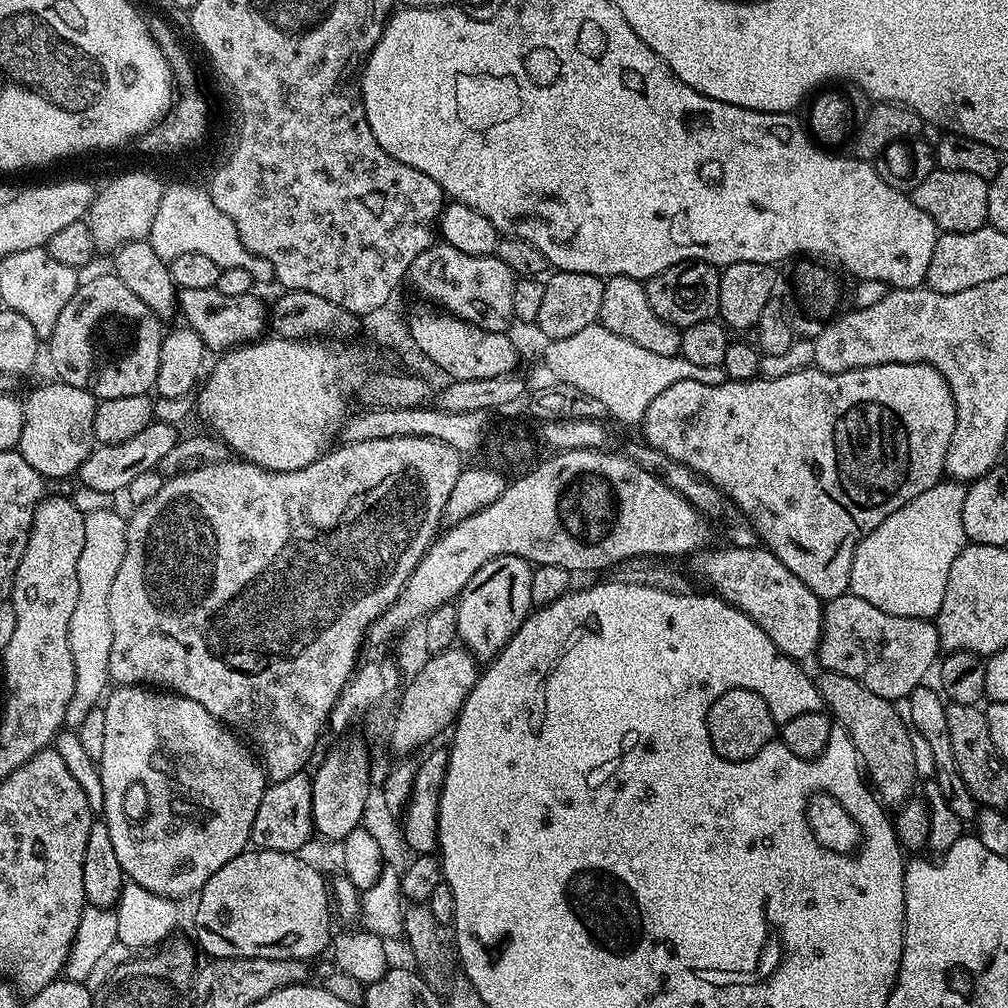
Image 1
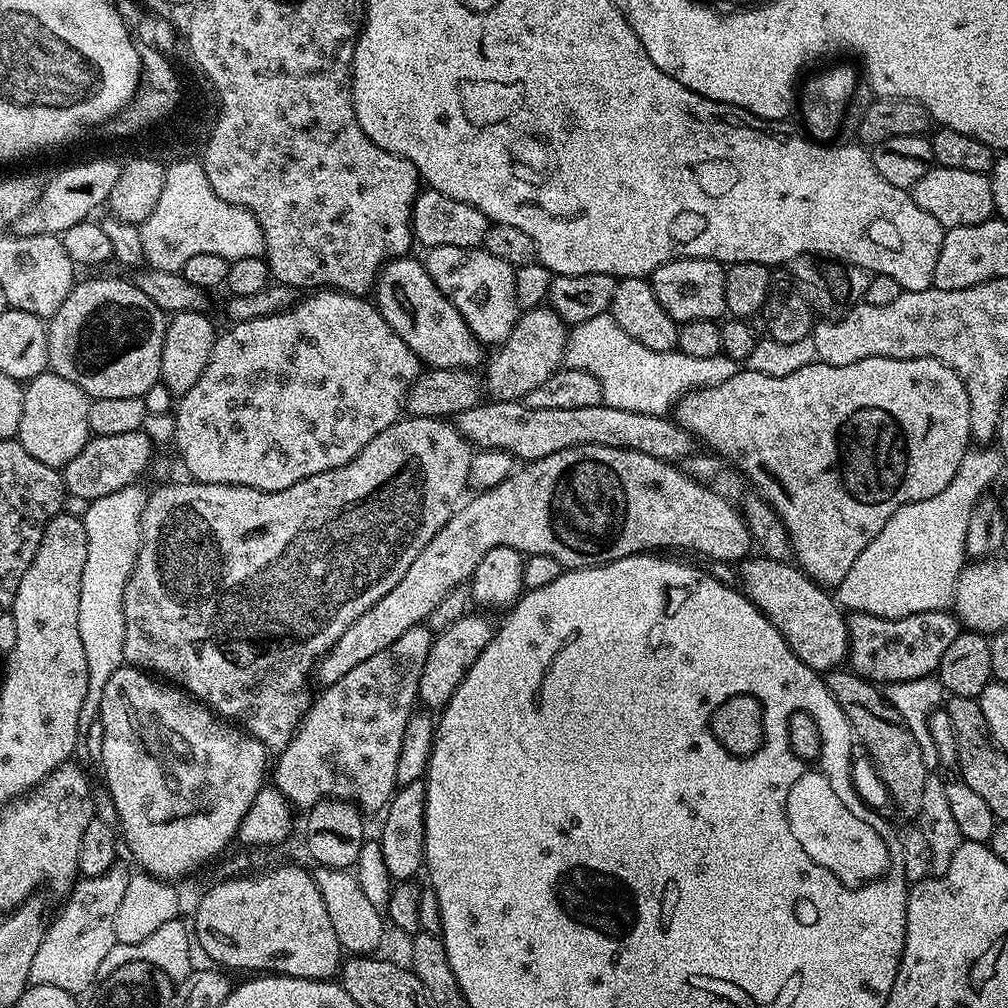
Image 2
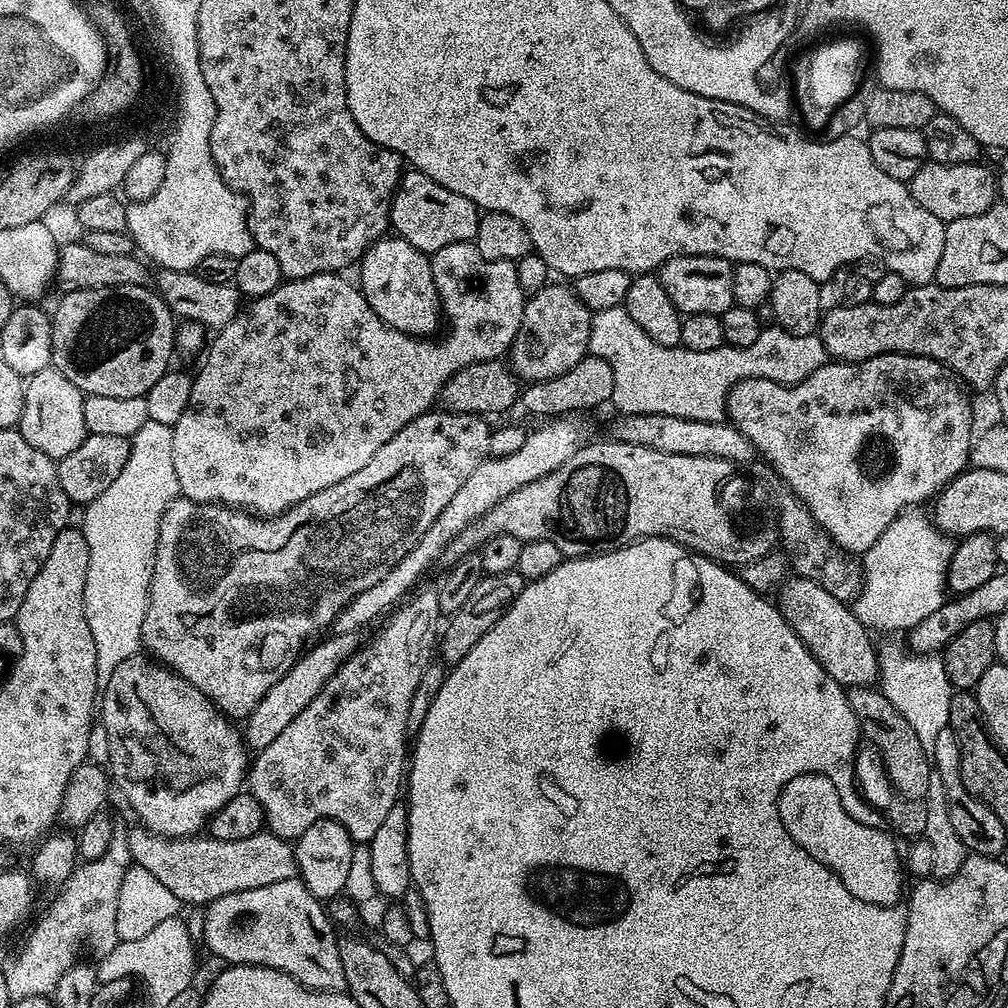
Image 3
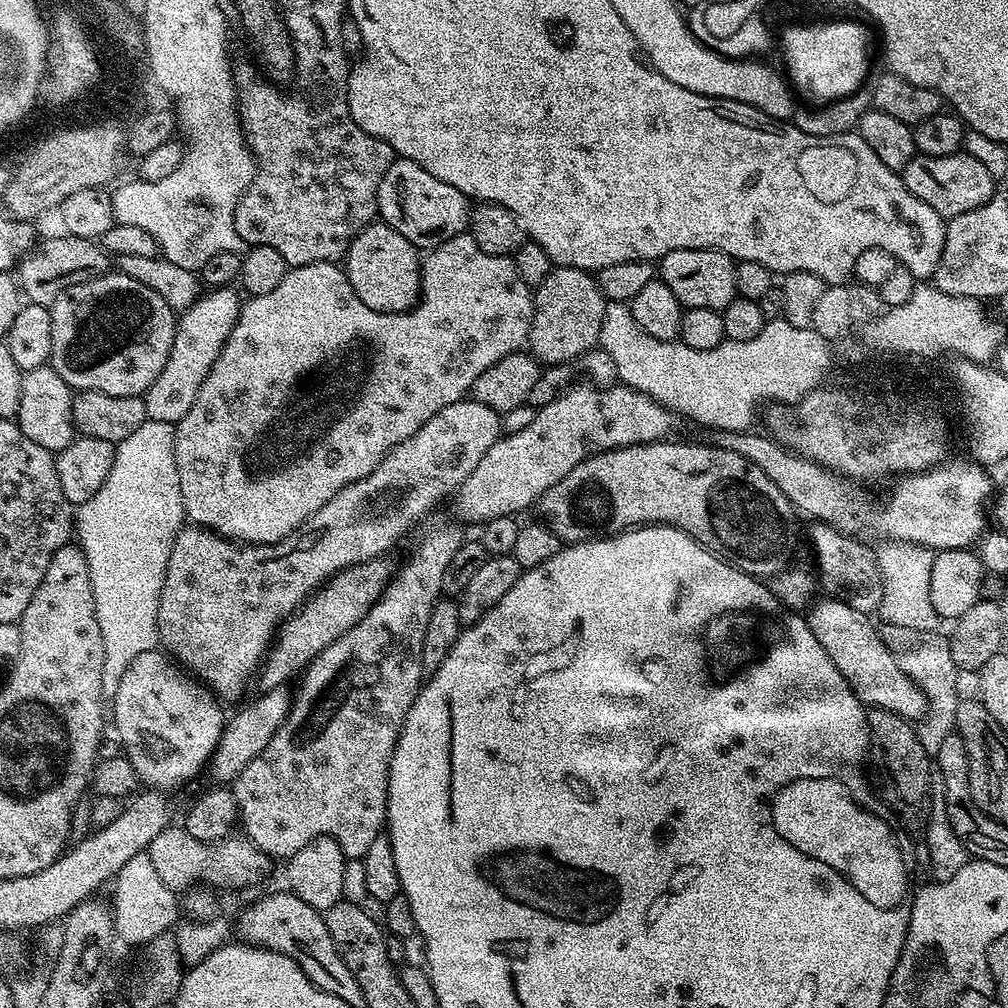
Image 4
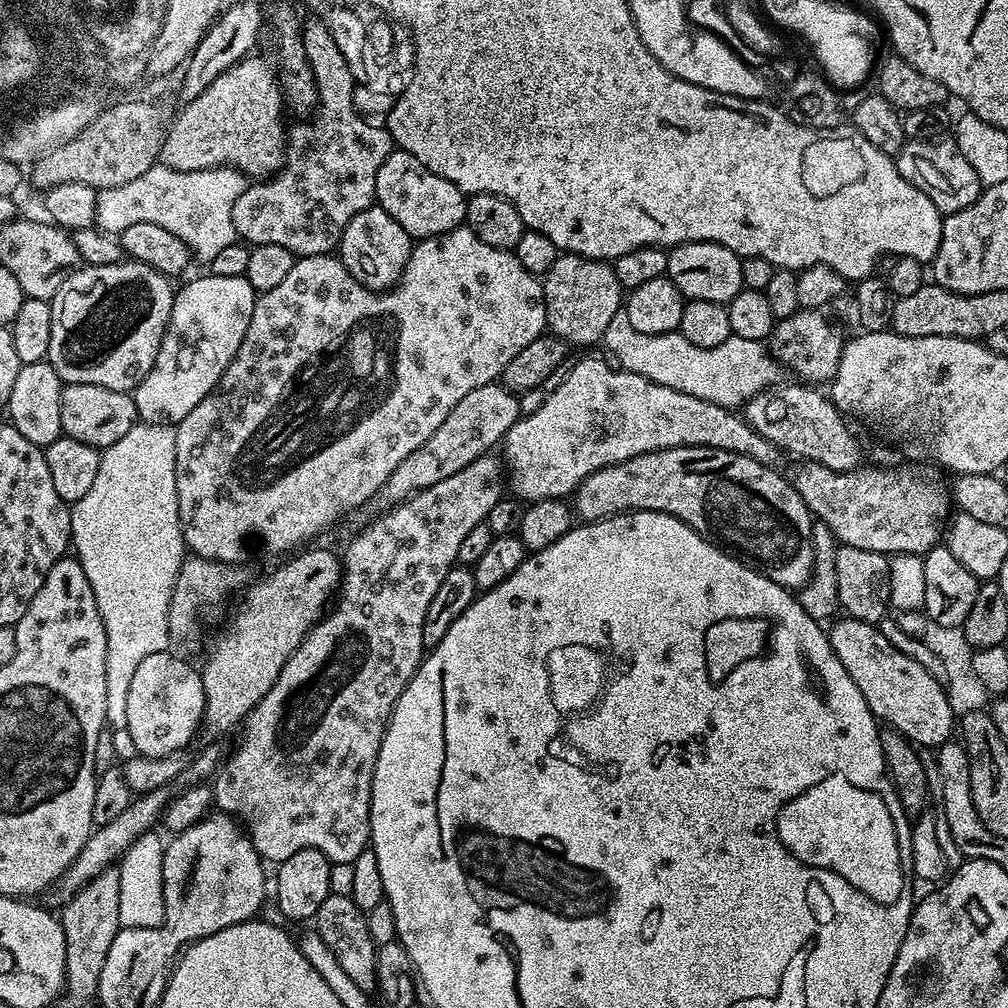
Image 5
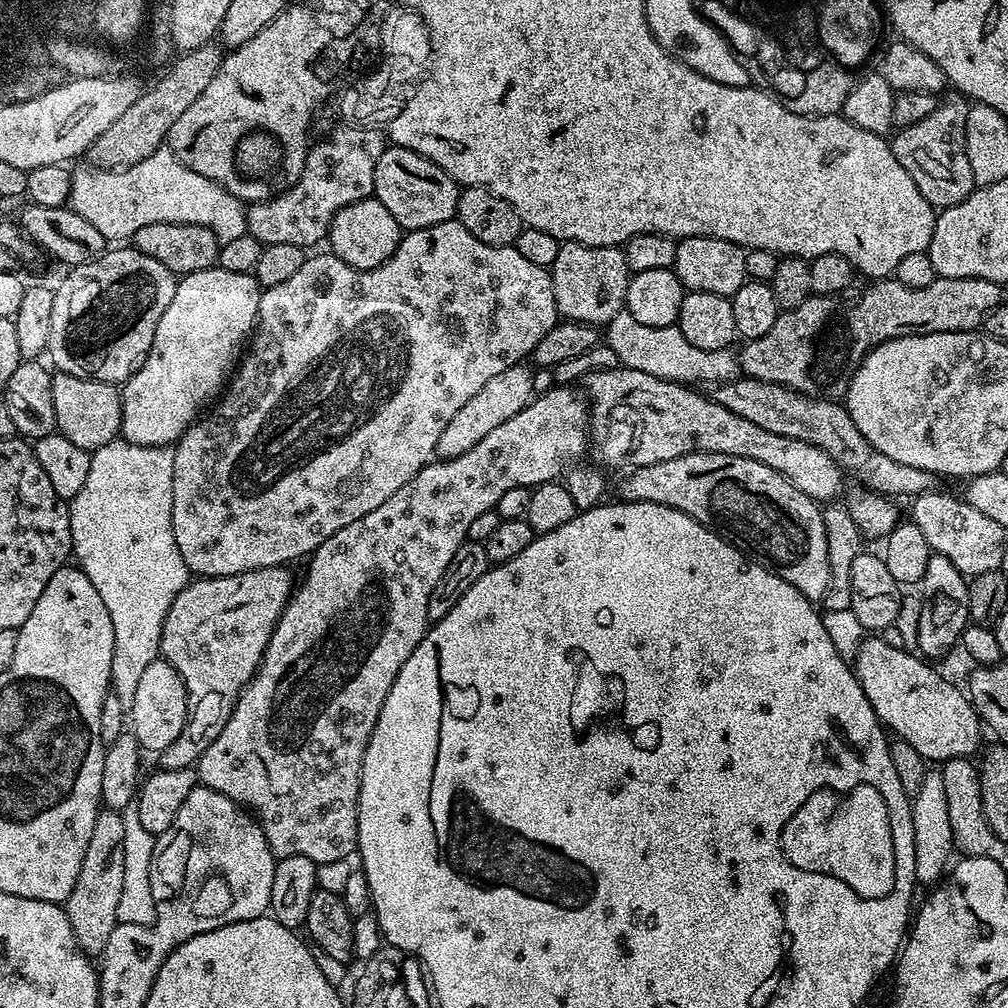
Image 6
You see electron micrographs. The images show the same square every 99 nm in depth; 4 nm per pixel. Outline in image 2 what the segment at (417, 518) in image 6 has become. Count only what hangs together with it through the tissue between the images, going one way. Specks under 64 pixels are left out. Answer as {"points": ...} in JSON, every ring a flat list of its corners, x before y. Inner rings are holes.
{"points":[[424,624,414,625,406,630,406,634,402,634,402,638,398,638,398,642,394,642,394,646,386,646,386,650,382,650,382,654,374,654,374,658,366,658,366,662,354,666,354,670,338,678,338,682,327,685,324,693,311,701,294,738,275,757,270,772,271,783,293,809,307,810,329,798,347,800,365,813,379,813,387,809,388,801,398,787,398,750,402,750,402,733,406,731,406,722,418,704,420,679,430,654,433,635,432,629]]}

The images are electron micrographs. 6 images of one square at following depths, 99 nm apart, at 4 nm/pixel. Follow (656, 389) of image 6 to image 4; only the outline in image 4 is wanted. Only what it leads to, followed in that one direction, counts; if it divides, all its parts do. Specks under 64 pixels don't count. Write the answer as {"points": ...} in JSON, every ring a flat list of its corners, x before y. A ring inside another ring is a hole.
{"points":[[591,382,573,383,564,389,559,396,546,406,536,409,534,422,518,434,504,434,490,450,474,470,470,470,470,478,466,478,454,493,456,500,456,512,468,524,483,525,490,518,502,518,503,516,516,516,523,508,528,508,537,503,540,495,550,486,562,482,578,462,590,458,599,452,609,452,615,448,625,448,631,444,654,444,658,440,667,440,678,423,675,412,671,412,666,406,662,406,654,398,642,394,638,390,628,388,622,383,615,383,611,388,597,388]]}

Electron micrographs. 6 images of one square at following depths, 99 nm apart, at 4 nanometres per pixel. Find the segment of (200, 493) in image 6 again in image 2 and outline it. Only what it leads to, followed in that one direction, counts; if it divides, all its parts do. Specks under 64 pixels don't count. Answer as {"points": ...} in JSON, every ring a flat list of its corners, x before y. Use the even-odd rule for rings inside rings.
{"points":[[438,246,429,249,426,255,428,256,424,258,424,265,434,278,435,285,446,294,446,298,450,298,458,314,463,315,481,344,485,346,503,344,516,325,518,315,514,294,516,269,502,262,502,258,485,252,483,247],[346,293,346,300,352,302,352,316,336,318,336,326,330,332,322,330,316,338,316,300,310,294,305,295,306,320,272,320,269,316,251,318,249,321,238,321,231,325,229,332,221,331,216,337,216,344,210,354,206,368,194,386,187,390,184,396,179,397,174,408,176,429,172,431,171,439,176,440,176,448,180,451,180,460,189,472,191,479,197,484,237,484,250,486,254,490,263,492,277,492,294,486,302,478,310,478,314,474,322,474,326,470,334,470,338,466,346,466,355,456,364,449,369,442,378,436,382,430,392,425,401,417,404,400,408,396,409,388,422,371,422,365,417,356,409,349,398,334,394,334,389,324,375,308,375,305,365,297],[316,342,316,356,308,356,308,348,312,350]]}

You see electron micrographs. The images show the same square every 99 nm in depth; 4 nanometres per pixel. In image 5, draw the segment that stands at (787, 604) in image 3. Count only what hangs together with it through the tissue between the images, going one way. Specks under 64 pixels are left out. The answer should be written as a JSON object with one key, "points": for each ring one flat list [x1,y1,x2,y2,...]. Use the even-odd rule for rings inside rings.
{"points":[[851,618,843,619,837,619,831,625,833,628,827,629,828,641,834,654,838,654,842,666,846,666,846,674,854,678,854,686,862,690,862,698,866,698,866,706,870,706,877,721,891,731,899,732,921,749,937,749,953,739,958,716,948,701,945,685,914,657,892,646,879,632,877,625]]}

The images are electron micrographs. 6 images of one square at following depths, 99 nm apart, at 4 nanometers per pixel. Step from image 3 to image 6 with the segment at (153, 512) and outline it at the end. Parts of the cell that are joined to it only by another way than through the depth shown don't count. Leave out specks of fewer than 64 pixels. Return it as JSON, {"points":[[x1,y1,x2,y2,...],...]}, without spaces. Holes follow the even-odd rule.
{"points":[[117,438,92,453,90,475,82,490,68,505,72,551,75,563,94,582,102,598,102,606,110,613,114,625,114,658,110,692,117,696,125,710,131,709,138,681,150,662,160,656,160,639,166,622,166,614,178,598,180,591,190,583,190,573,182,554,178,554,178,542,174,542,172,529,172,479,174,478,174,451,165,446,138,446,123,438]]}

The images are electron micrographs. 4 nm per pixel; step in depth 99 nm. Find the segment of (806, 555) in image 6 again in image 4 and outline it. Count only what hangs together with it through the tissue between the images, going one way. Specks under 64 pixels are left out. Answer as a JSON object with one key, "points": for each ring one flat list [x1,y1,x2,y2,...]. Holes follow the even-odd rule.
{"points":[[669,438,667,440,658,440,654,444,631,444,625,448,599,452,582,462,578,462,578,466,574,466,574,470,570,470,570,474,566,474,566,478,562,478,562,482,550,486,550,490,542,493,538,501,539,508,539,519,547,524,548,529,565,545,577,544,583,540,598,540,606,536,619,536,622,532,650,524,665,524,671,528,682,530,687,536,699,542,703,548,708,548,714,555,725,560,727,564,732,564,735,568,740,568,748,575,757,578,770,578,774,574,781,572,783,568,787,568,793,559,794,553,797,551,795,548,798,513,792,507,790,498,786,498,786,494,782,494,782,490,778,490,778,486,774,486,774,482,770,482,770,478,766,478,766,474,762,474,762,470,758,470,758,466,754,466,754,462,746,462,746,458,742,458,725,448,718,448,711,442,705,442,705,444,679,444,676,438]]}

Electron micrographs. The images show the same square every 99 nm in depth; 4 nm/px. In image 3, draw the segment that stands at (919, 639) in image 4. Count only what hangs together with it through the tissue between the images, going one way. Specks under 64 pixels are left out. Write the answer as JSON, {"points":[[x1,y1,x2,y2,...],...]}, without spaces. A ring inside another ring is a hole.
{"points":[[898,636,883,637,877,643,876,656,879,659,880,675,878,677,878,687,884,697,889,698,891,704,914,729,914,734,921,743,923,752,931,756,934,752,935,739,938,738,939,731,948,727,950,698,953,697,955,689,946,675,946,668,943,657,935,653,917,653,909,650,905,641]]}

